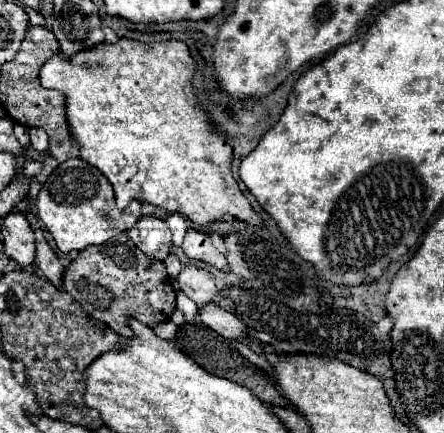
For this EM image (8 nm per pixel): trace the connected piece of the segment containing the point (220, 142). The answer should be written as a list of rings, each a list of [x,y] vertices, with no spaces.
[[[121,38],[115,44],[101,44],[101,46],[95,46],[91,50],[85,50],[81,54],[75,54],[71,60],[63,58],[61,54],[55,54],[41,68],[41,84],[45,88],[55,88],[55,90],[59,90],[59,92],[65,94],[65,98],[67,98],[67,120],[69,120],[71,134],[73,134],[75,142],[81,144],[81,158],[85,162],[89,162],[91,166],[99,168],[105,174],[105,178],[111,182],[111,186],[115,190],[115,200],[117,200],[117,208],[119,210],[125,210],[131,200],[139,200],[139,202],[149,202],[153,206],[165,208],[167,212],[177,212],[177,214],[189,218],[191,222],[195,222],[199,226],[221,222],[221,220],[225,220],[227,214],[231,218],[235,218],[235,220],[243,220],[243,222],[253,224],[253,226],[263,226],[263,218],[251,208],[249,200],[243,196],[243,192],[239,190],[239,184],[235,182],[235,178],[231,174],[231,158],[233,158],[231,140],[209,122],[207,112],[203,110],[203,106],[199,104],[199,100],[197,100],[195,92],[193,92],[193,82],[191,80],[195,76],[195,66],[197,64],[191,58],[191,52],[189,52],[189,48],[187,48],[185,42],[167,40],[167,42],[145,44],[145,42],[139,42],[139,40]]]

